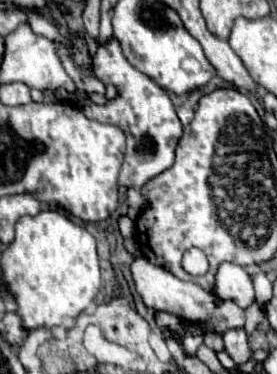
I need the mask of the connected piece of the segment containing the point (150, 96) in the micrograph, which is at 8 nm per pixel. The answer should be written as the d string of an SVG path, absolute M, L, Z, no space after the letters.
M118 42L98 46L98 54L94 56L94 76L104 84L114 84L118 88L118 96L104 106L82 106L82 112L92 120L124 130L126 156L118 176L118 184L126 188L142 188L148 180L172 166L174 150L182 136L182 122L176 116L168 92L160 88L150 76L136 70L122 54Z

